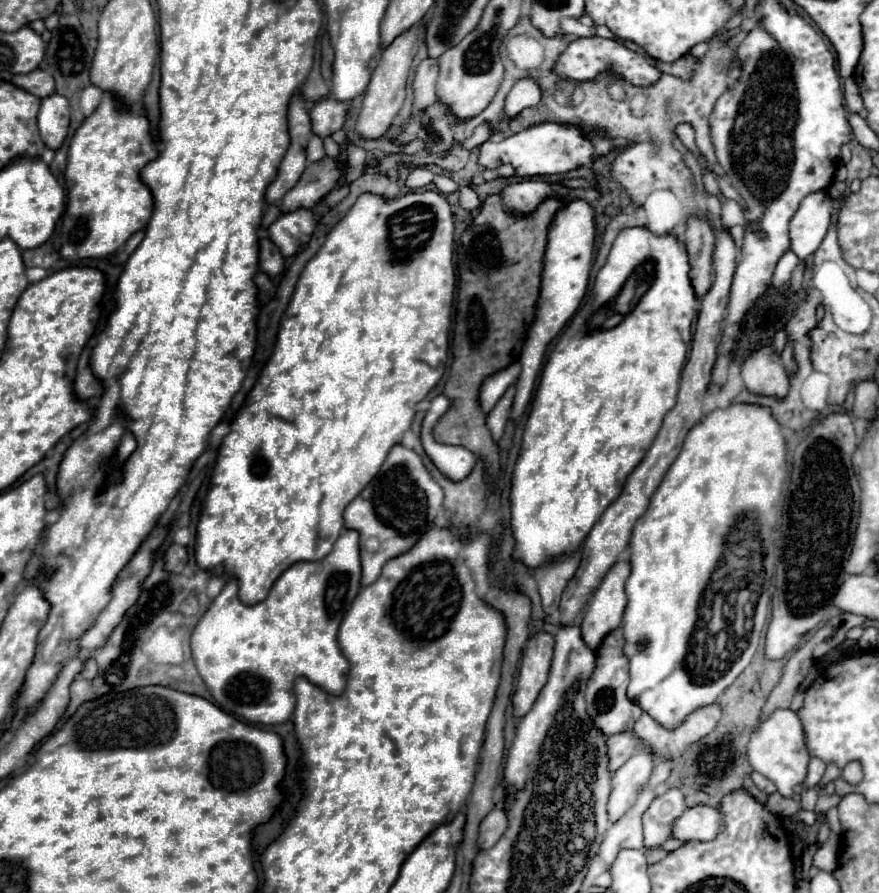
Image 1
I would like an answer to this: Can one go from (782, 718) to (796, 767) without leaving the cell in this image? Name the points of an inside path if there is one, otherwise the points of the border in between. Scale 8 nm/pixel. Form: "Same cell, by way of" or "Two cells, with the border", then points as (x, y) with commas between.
Same cell, by way of (790, 757)

